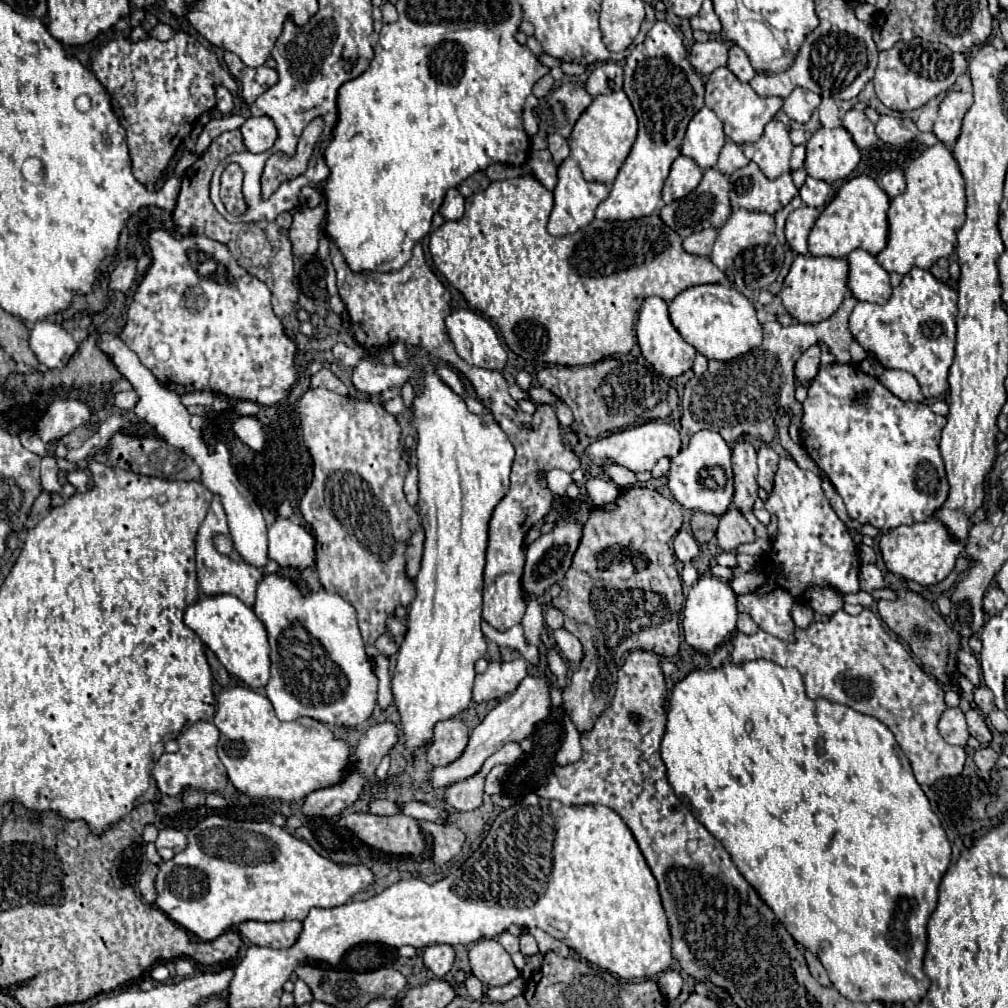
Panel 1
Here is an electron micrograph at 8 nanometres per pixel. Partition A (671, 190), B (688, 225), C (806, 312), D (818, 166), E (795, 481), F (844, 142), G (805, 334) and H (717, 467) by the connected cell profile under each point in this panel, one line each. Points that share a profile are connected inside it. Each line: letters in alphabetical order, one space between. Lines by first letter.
A
B
C
D F
E
G
H

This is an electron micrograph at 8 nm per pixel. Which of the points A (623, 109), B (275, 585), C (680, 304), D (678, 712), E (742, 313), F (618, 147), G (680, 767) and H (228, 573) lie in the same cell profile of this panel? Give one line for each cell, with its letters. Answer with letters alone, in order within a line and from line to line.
A F
B
C E
D G
H

